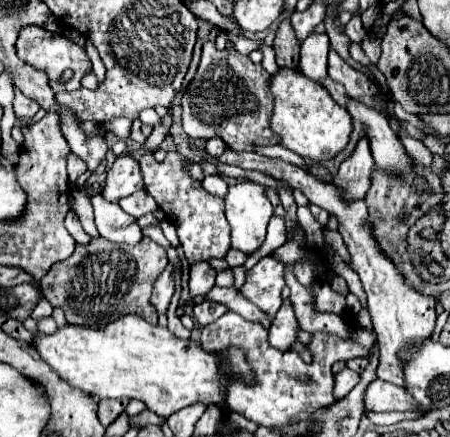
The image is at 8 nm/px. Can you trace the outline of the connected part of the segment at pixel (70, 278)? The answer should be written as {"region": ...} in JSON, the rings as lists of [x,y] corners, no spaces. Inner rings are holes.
{"region":[[[95,237],[89,243],[77,243],[75,253],[55,263],[39,281],[45,299],[65,311],[67,323],[103,325],[111,319],[135,313],[149,323],[157,323],[157,311],[149,303],[155,279],[167,267],[167,251],[147,239],[135,247]]]}

